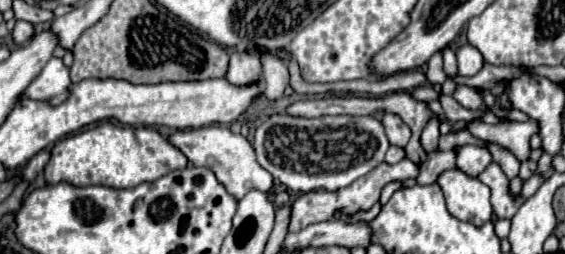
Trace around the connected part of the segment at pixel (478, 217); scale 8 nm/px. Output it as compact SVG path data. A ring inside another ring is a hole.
M448 170L438 178L438 186L446 196L448 212L458 220L474 226L482 226L486 220L492 220L490 188L480 180L474 180L460 170Z

